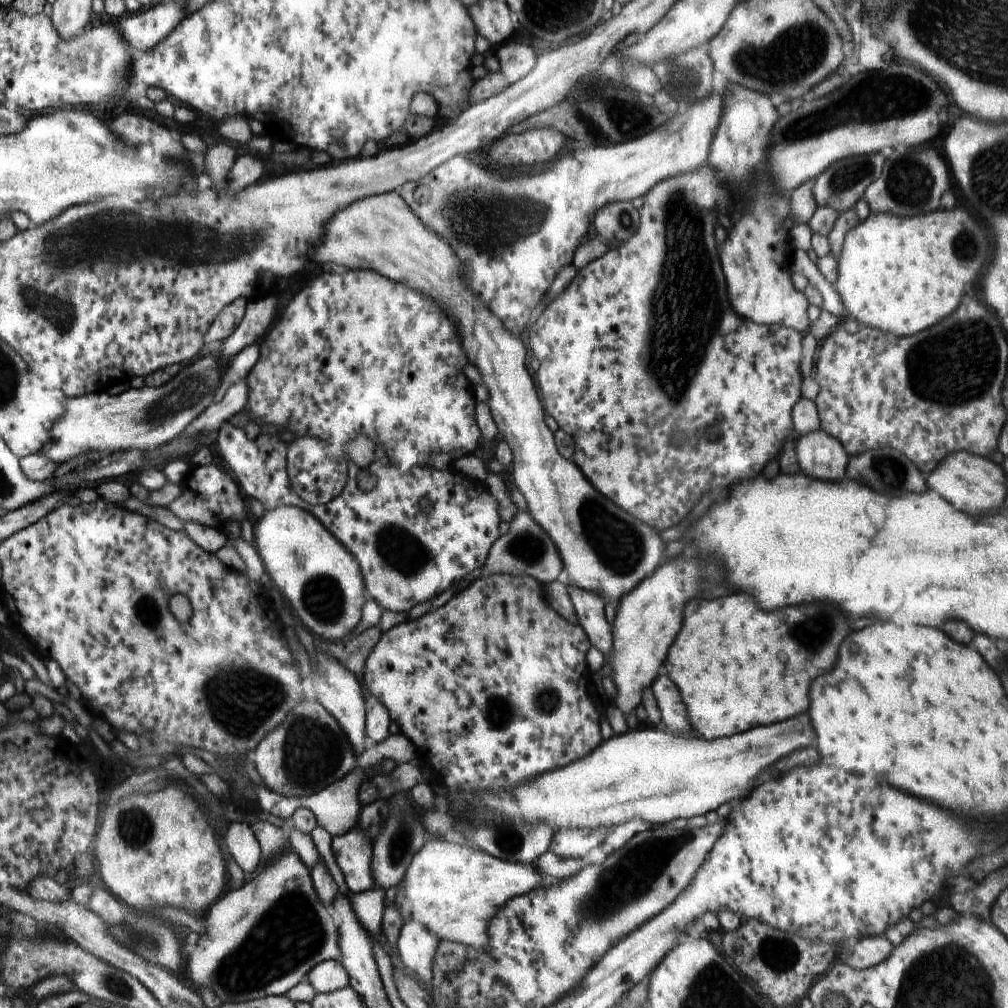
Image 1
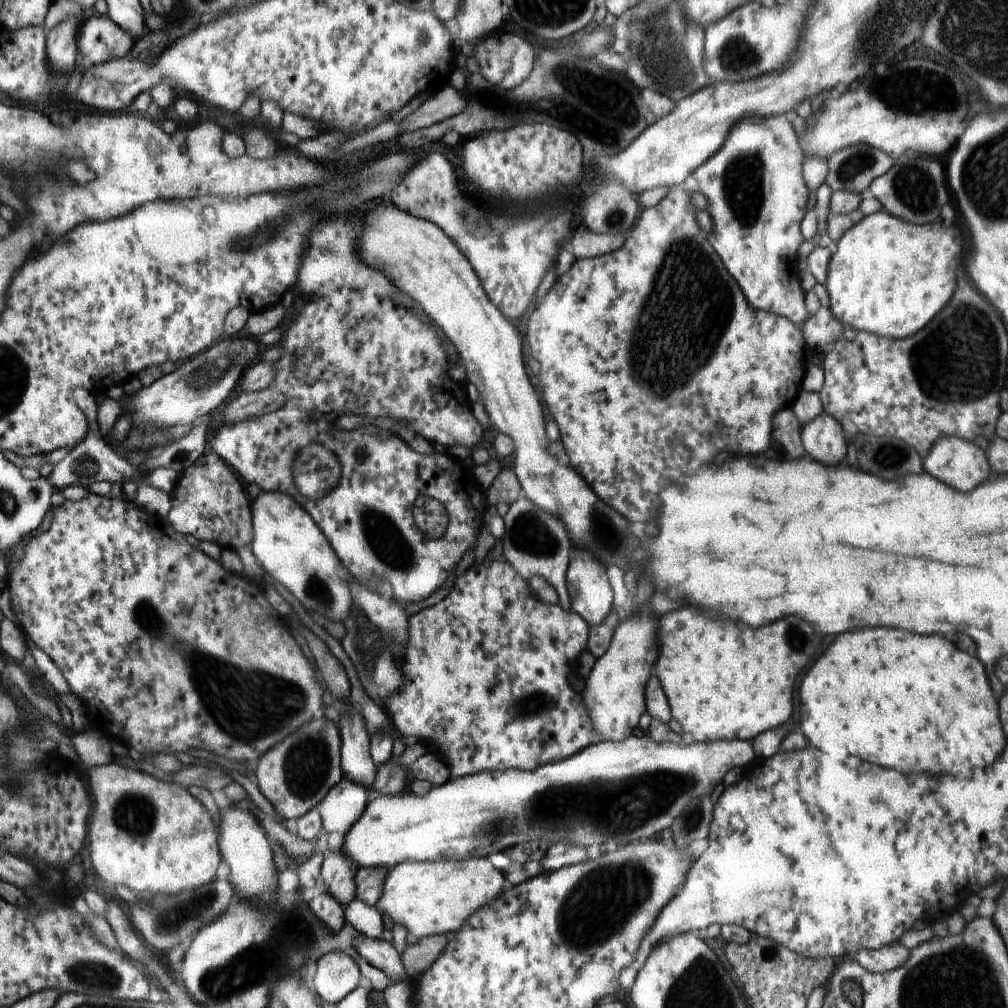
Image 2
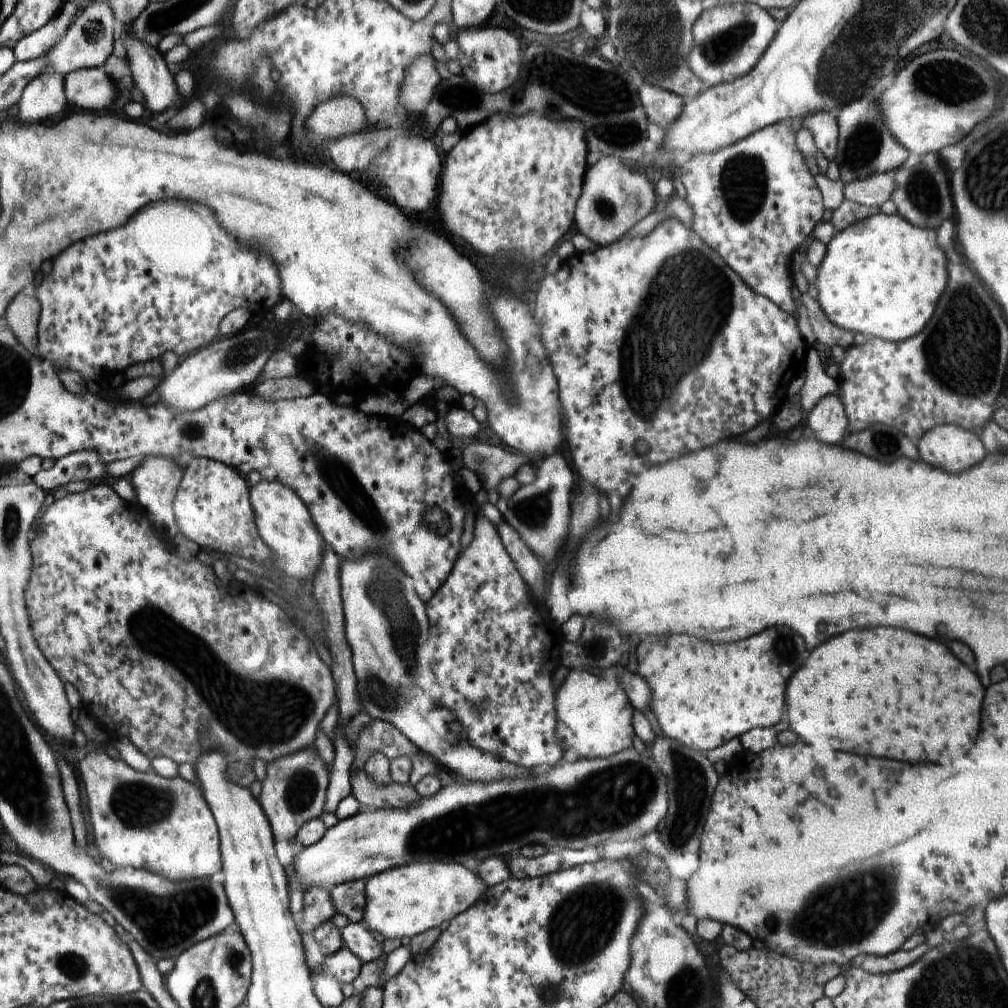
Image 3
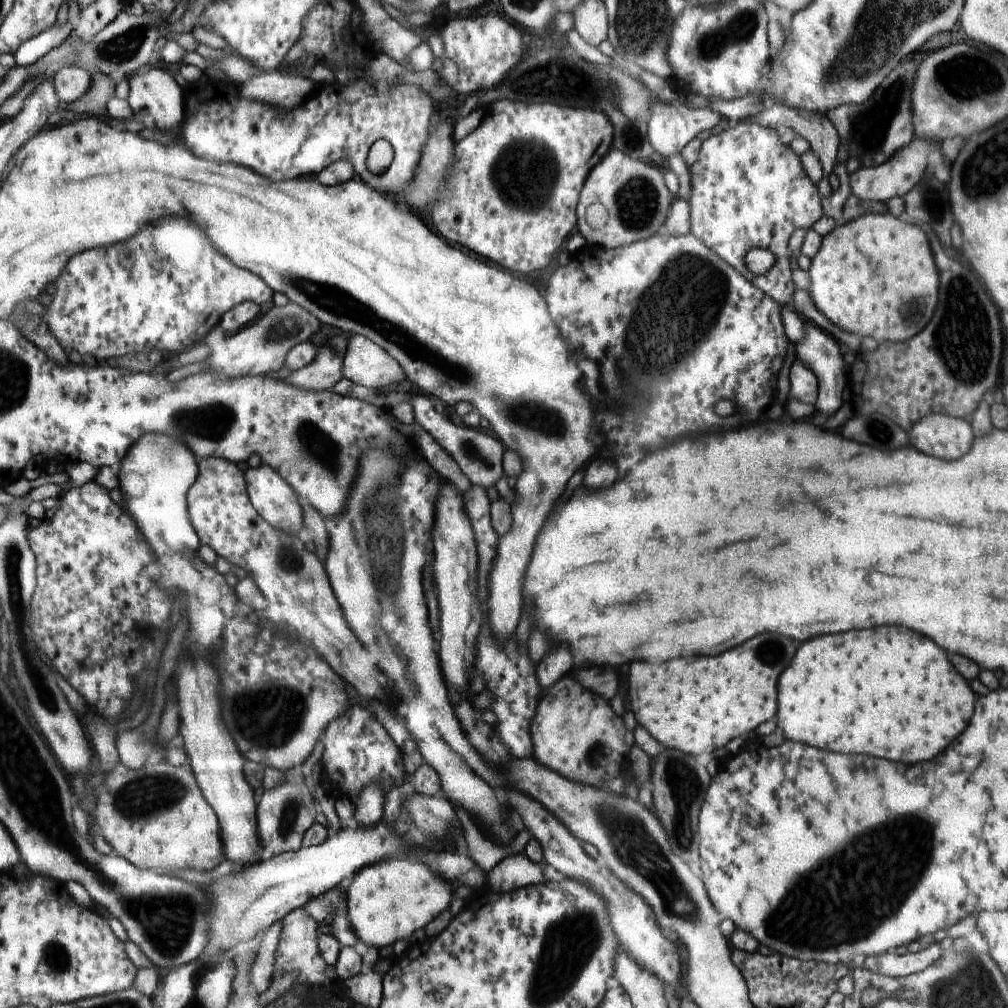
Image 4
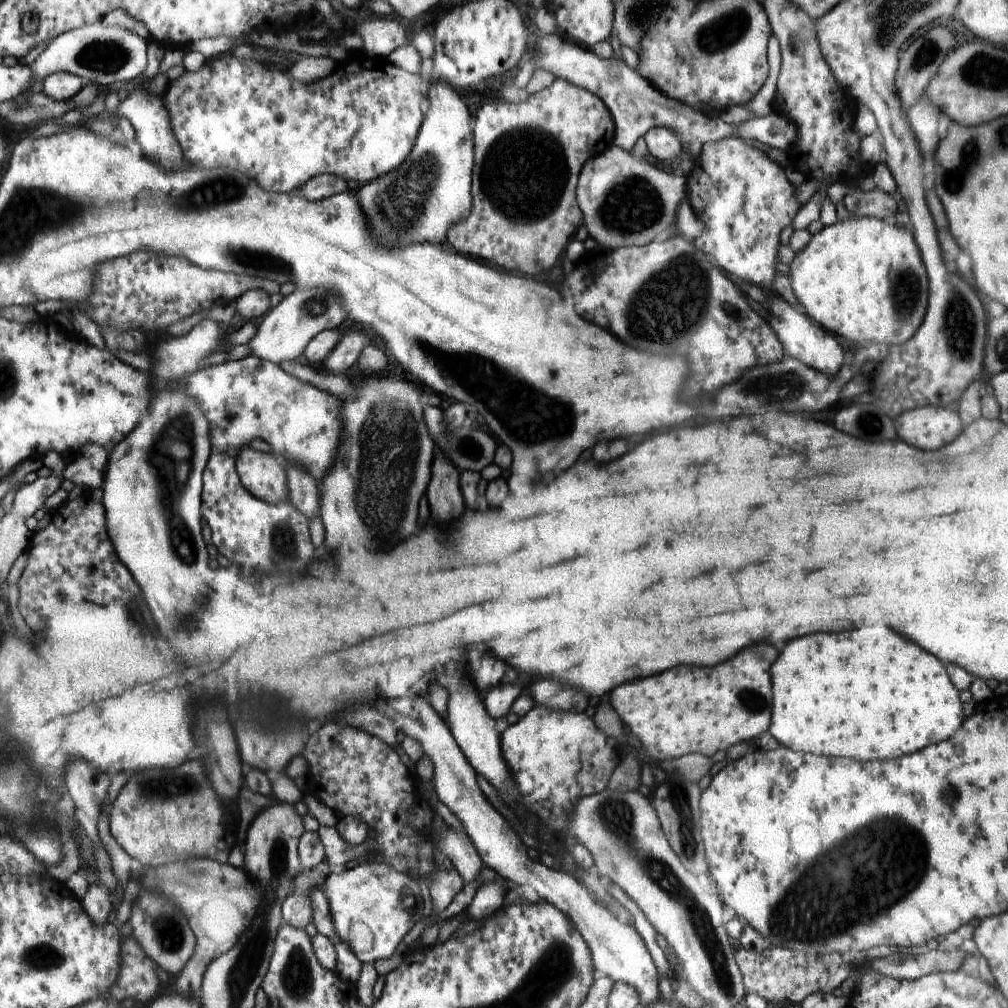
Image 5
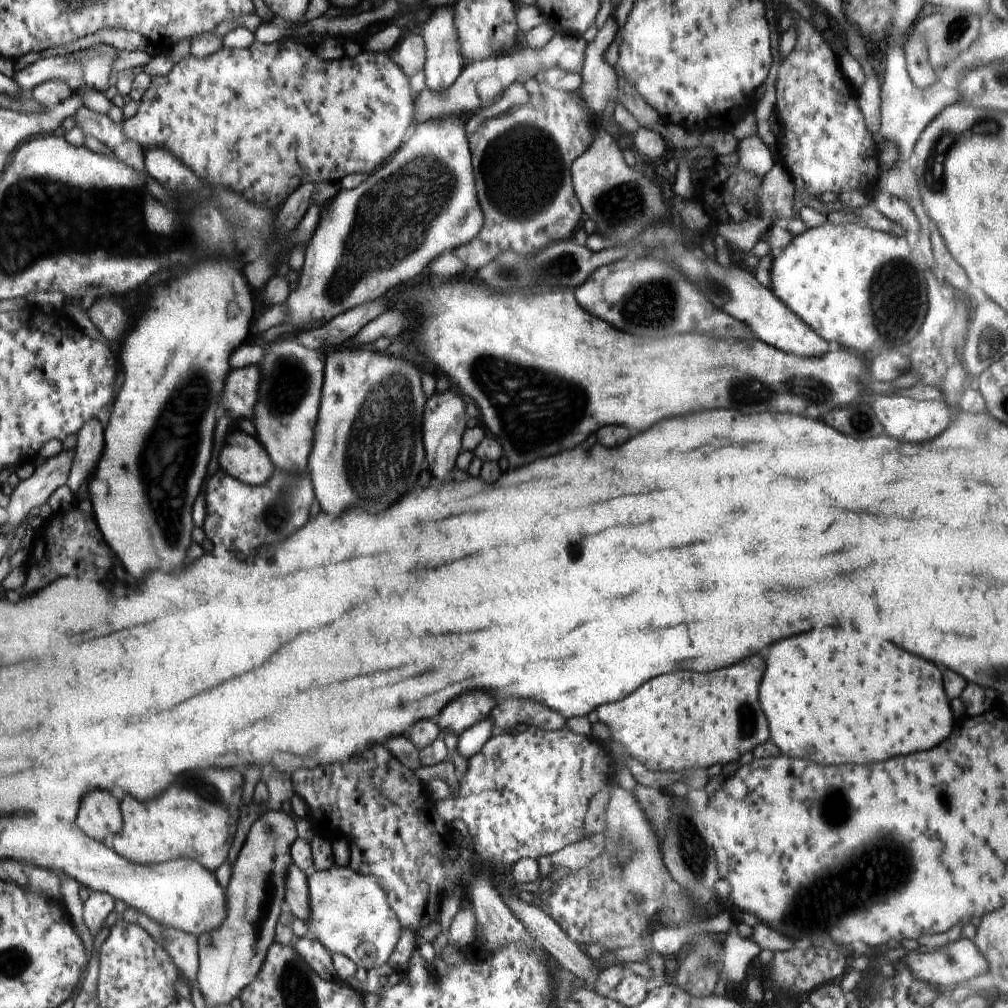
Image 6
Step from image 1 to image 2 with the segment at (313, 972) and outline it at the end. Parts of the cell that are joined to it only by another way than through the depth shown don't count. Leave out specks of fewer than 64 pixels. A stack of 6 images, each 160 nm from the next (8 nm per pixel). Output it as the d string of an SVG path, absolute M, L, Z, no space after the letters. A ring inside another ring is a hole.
M334 949L317 960L314 986L322 1001L336 1006L360 982L361 972L344 949Z

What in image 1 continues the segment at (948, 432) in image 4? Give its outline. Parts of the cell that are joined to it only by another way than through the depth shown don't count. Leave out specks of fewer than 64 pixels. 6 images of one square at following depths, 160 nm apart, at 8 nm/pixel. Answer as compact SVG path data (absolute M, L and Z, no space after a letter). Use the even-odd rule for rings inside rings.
M956 451L946 455L936 468L926 477L928 488L946 498L958 510L980 516L992 508L1000 508L1006 496L1004 472L992 459L966 451Z

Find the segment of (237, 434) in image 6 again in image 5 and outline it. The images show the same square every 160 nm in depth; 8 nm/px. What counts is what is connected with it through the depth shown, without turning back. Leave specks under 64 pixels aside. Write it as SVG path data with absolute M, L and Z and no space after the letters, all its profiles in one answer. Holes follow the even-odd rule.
M250 446L232 454L237 458L237 471L242 484L250 494L272 504L288 500L286 468L279 457Z

